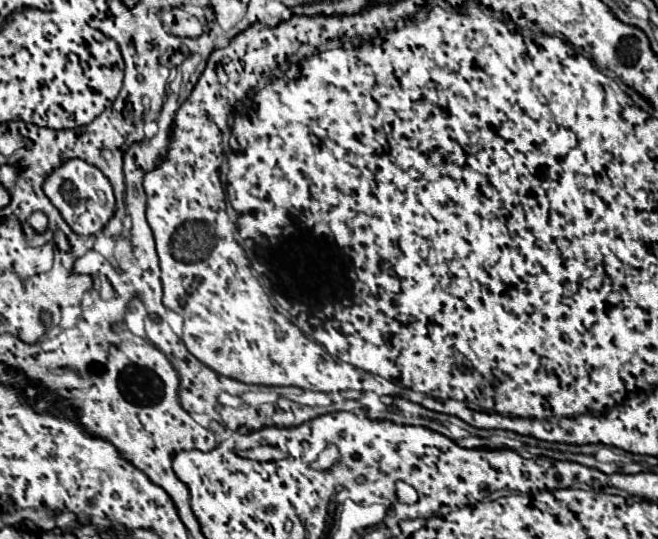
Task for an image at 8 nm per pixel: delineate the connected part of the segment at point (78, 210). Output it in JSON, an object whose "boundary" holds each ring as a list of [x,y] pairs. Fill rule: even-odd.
{"boundary":[[[81,159],[65,161],[59,169],[55,169],[55,173],[51,173],[43,183],[43,191],[77,235],[95,235],[115,215],[115,195],[109,179],[97,167]]]}

